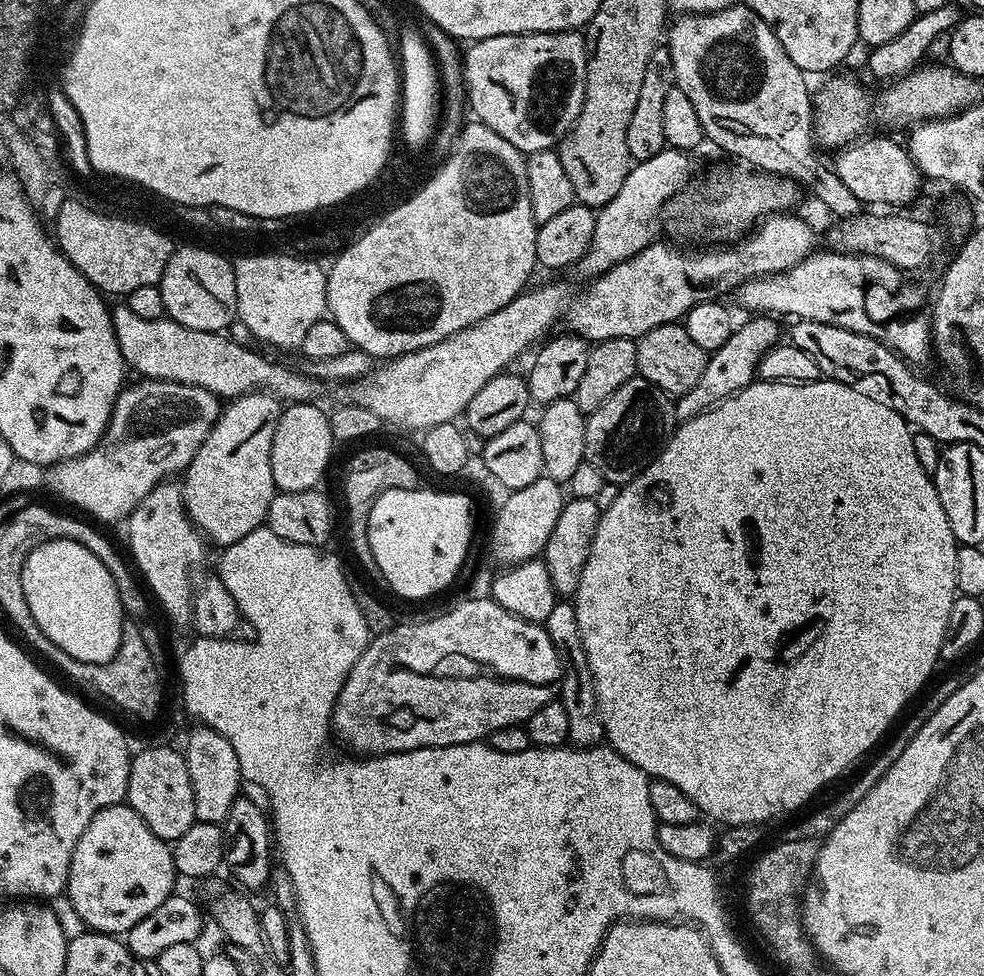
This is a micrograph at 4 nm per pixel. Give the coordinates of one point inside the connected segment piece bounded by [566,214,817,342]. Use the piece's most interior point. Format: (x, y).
(658, 286)

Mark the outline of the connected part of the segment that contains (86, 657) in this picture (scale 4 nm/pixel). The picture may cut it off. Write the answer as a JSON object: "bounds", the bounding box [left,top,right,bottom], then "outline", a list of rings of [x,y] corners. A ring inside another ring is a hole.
{"bounds":[22,538,126,664],"outline":[[[61,538],[39,544],[22,566],[22,594],[26,594],[26,606],[30,606],[30,614],[42,634],[46,634],[54,646],[66,650],[70,658],[87,664],[105,664],[118,652],[126,613],[114,586],[114,578],[110,578],[110,570],[106,570],[106,566],[78,541]]]}

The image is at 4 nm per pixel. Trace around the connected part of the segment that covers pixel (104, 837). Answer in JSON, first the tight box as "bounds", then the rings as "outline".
{"bounds":[66,803,178,934],"outline":[[[127,803],[103,808],[86,826],[68,871],[66,894],[72,910],[89,929],[109,934],[127,934],[157,906],[162,906],[178,881],[171,847],[159,840]]]}

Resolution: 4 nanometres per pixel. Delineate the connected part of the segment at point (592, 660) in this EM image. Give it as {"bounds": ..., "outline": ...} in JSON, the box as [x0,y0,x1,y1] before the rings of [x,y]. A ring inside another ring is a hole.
{"bounds":[574,378,958,826],"outline":[[[827,378],[809,380],[806,384],[783,380],[753,382],[741,392],[736,392],[721,404],[717,404],[715,408],[709,408],[707,412],[685,420],[677,427],[663,450],[632,481],[621,487],[618,498],[614,498],[614,503],[609,508],[601,511],[598,530],[590,546],[590,558],[586,558],[586,570],[582,570],[582,582],[578,582],[574,597],[578,630],[594,682],[607,747],[622,754],[626,762],[634,762],[634,766],[638,766],[638,770],[642,770],[652,780],[665,780],[678,786],[678,790],[682,790],[682,794],[686,794],[686,798],[690,798],[690,802],[694,802],[694,806],[698,806],[698,810],[709,821],[717,825],[720,823],[721,826],[731,826],[763,825],[766,820],[772,820],[783,812],[792,812],[795,808],[802,807],[819,788],[826,787],[835,776],[842,775],[859,756],[866,755],[868,751],[871,753],[885,739],[884,731],[897,723],[896,715],[909,707],[907,704],[911,702],[912,695],[931,678],[932,671],[936,664],[938,665],[942,642],[946,638],[946,622],[950,622],[950,606],[958,595],[954,574],[958,541],[950,530],[946,510],[942,510],[935,479],[926,470],[922,470],[922,462],[918,462],[918,454],[914,454],[913,435],[913,429],[897,412],[890,410],[890,406],[874,402],[874,398],[866,398],[866,394],[858,394],[858,390],[850,390],[850,386]]]}

